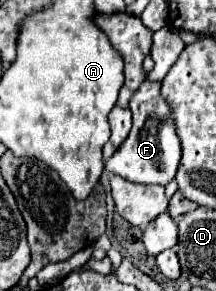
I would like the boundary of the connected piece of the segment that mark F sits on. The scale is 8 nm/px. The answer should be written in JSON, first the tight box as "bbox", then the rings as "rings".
{"bbox":[105,80,181,186],"rings":[[[145,80],[143,86],[139,86],[139,90],[133,94],[129,110],[133,112],[133,128],[127,140],[105,162],[105,168],[137,184],[165,186],[169,180],[175,178],[175,170],[181,158],[181,146],[175,134],[175,126],[171,124],[171,112],[167,110],[167,102],[163,102],[159,94],[159,84]]]}

